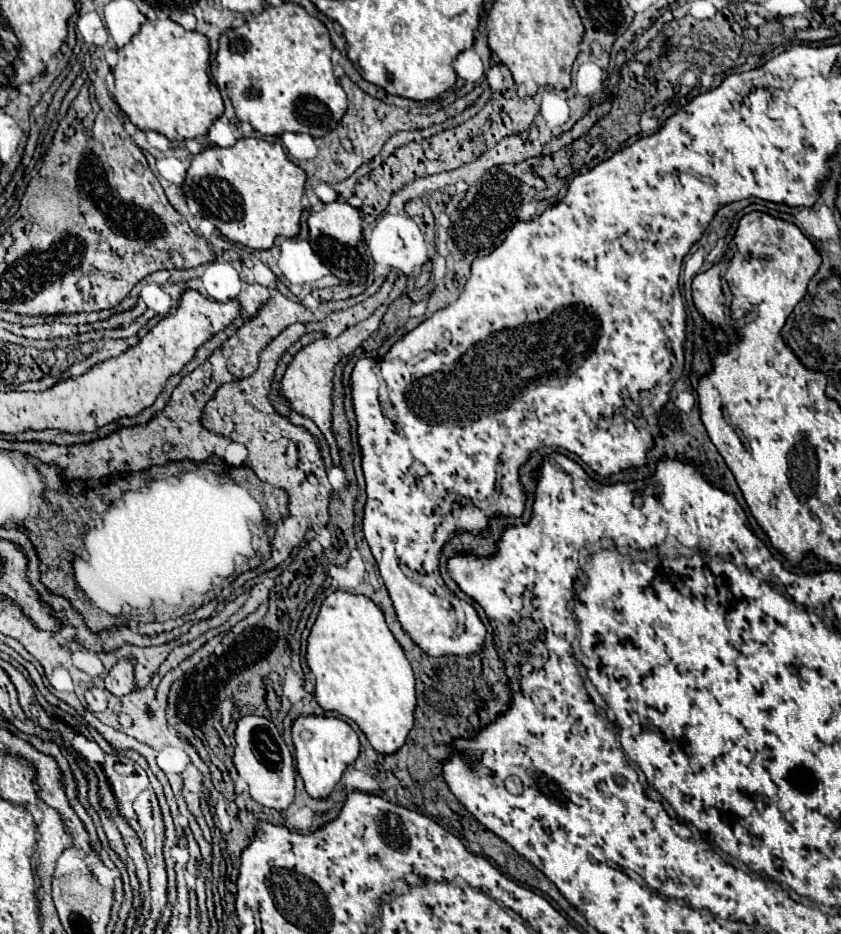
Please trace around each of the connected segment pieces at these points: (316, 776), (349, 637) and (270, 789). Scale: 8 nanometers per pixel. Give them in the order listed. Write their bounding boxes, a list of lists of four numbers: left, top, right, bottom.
[[292,717,360,799],[306,591,414,755],[234,715,294,811]]

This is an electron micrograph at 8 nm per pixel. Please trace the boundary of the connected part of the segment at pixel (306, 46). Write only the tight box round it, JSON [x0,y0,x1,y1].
[210,3,348,137]

